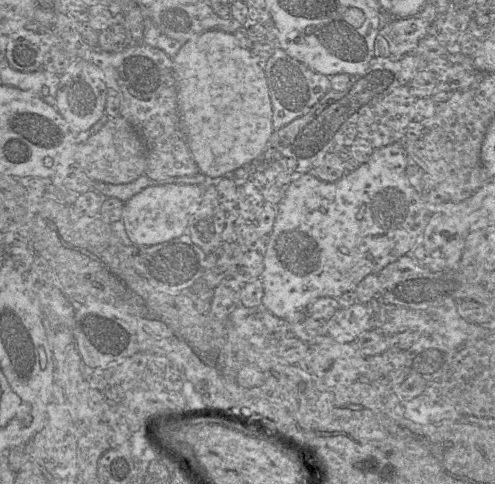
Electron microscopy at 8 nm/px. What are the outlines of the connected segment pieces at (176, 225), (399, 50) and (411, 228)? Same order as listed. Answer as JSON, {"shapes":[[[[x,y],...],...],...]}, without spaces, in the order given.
{"shapes":[[[[165,184],[147,187],[134,195],[125,203],[122,212],[122,221],[131,244],[152,246],[187,233],[203,194],[204,187],[200,185]]],[[[420,16],[391,18],[375,38],[375,57],[402,59],[412,53],[430,31],[431,24]]],[[[395,142],[382,148],[375,148],[373,154],[363,164],[352,172],[347,172],[341,179],[335,182],[324,182],[313,173],[305,173],[293,180],[286,188],[282,201],[276,206],[277,216],[272,231],[270,232],[266,251],[264,254],[264,270],[261,280],[264,286],[262,307],[279,318],[287,318],[296,312],[306,310],[307,306],[321,297],[338,298],[348,291],[356,291],[357,302],[349,307],[339,307],[339,317],[336,318],[336,325],[339,326],[338,339],[340,343],[354,342],[364,332],[374,328],[374,299],[379,301],[379,276],[378,273],[388,264],[395,262],[400,257],[407,255],[414,249],[416,244],[421,244],[421,238],[435,207],[430,206],[422,200],[422,195],[409,183],[406,176],[406,167],[410,163],[409,156],[401,142]]]]}

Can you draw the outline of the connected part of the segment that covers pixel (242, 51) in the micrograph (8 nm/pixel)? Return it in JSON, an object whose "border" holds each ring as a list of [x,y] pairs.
{"border":[[[207,30],[182,44],[182,47],[172,60],[177,82],[178,111],[181,126],[191,155],[198,165],[199,172],[203,173],[208,178],[218,178],[233,172],[260,157],[264,153],[268,141],[274,132],[272,125],[273,108],[269,94],[269,85],[263,65],[251,53],[250,49],[243,47],[233,33],[227,33],[221,30]]]}

